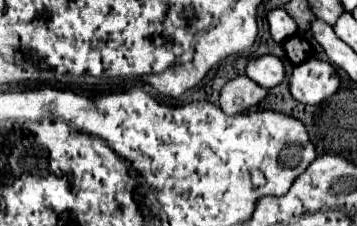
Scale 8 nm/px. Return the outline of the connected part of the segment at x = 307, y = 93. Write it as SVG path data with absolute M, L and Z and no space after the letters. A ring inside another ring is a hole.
M309 58L295 66L291 76L291 94L301 104L319 106L329 100L341 88L341 76L337 68L325 60Z

